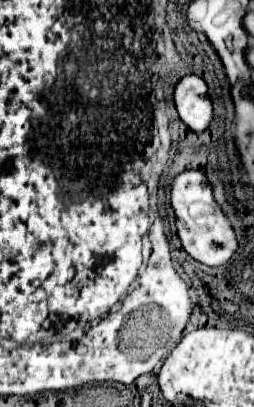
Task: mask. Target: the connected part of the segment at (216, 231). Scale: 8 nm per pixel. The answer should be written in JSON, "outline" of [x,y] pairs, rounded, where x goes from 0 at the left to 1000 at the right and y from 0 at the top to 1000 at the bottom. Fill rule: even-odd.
{"outline":[[[732,418],[685,437],[677,452],[677,511],[693,521],[693,560],[701,585],[717,595],[717,609],[787,649],[811,654],[874,654],[890,649],[921,619],[937,614],[929,570],[898,541],[898,531],[874,521],[858,496],[835,477],[835,452],[819,447],[811,428],[787,418]]]}

